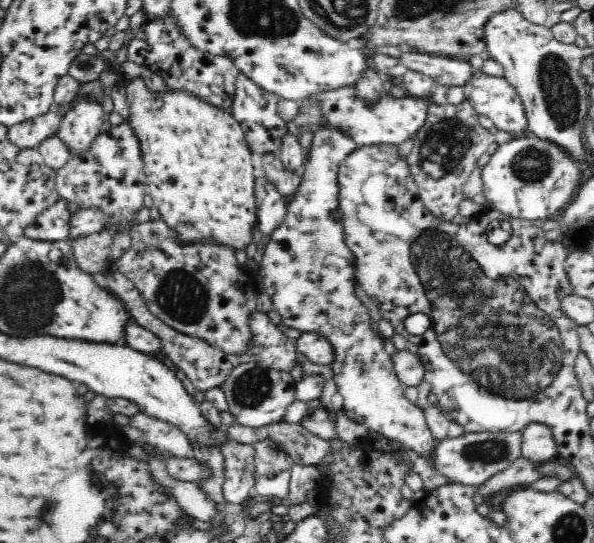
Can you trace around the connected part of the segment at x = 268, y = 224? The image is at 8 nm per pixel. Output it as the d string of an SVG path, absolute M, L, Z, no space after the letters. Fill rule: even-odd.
M266 177L255 180L257 225L260 232L270 234L286 218L287 202Z

